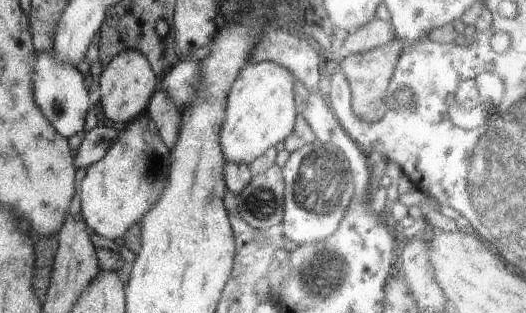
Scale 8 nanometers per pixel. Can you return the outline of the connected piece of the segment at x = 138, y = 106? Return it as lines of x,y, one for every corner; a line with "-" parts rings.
126,49
125,51
118,53
103,67
103,71
96,77
95,87
99,90
100,103
103,107
105,117
111,120
116,127
122,127
137,120
137,118
146,111
149,102
151,101
151,96
155,93
155,90
159,85
159,80
154,76
147,58
136,49

